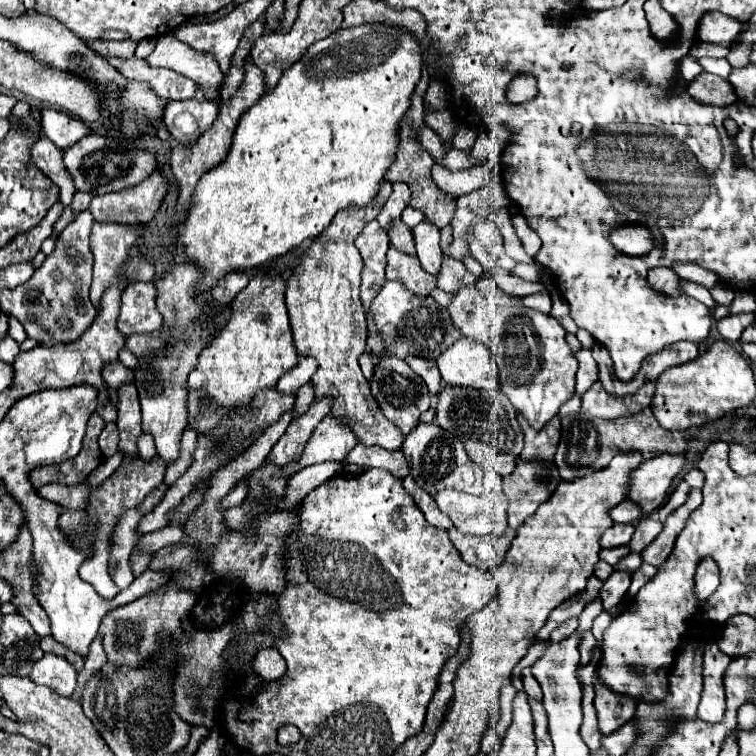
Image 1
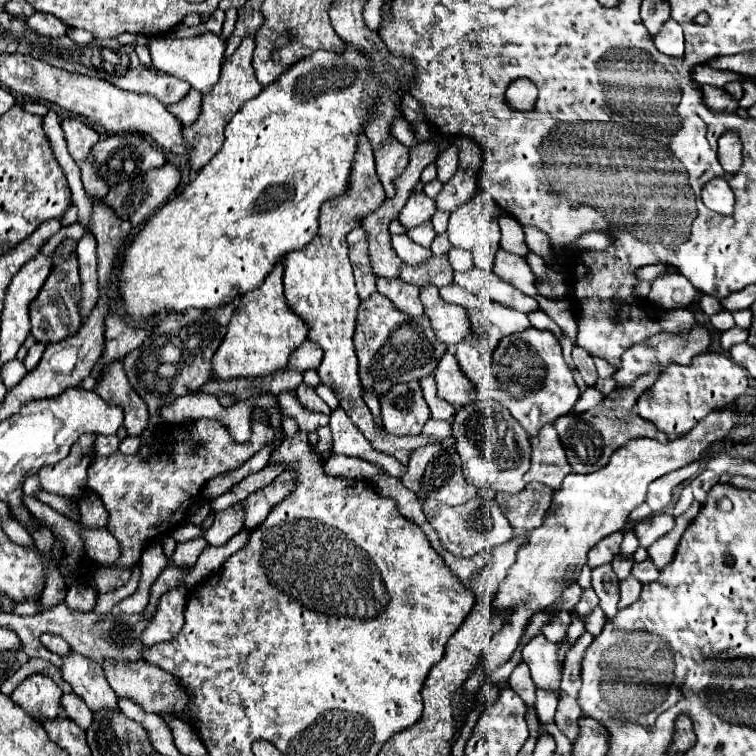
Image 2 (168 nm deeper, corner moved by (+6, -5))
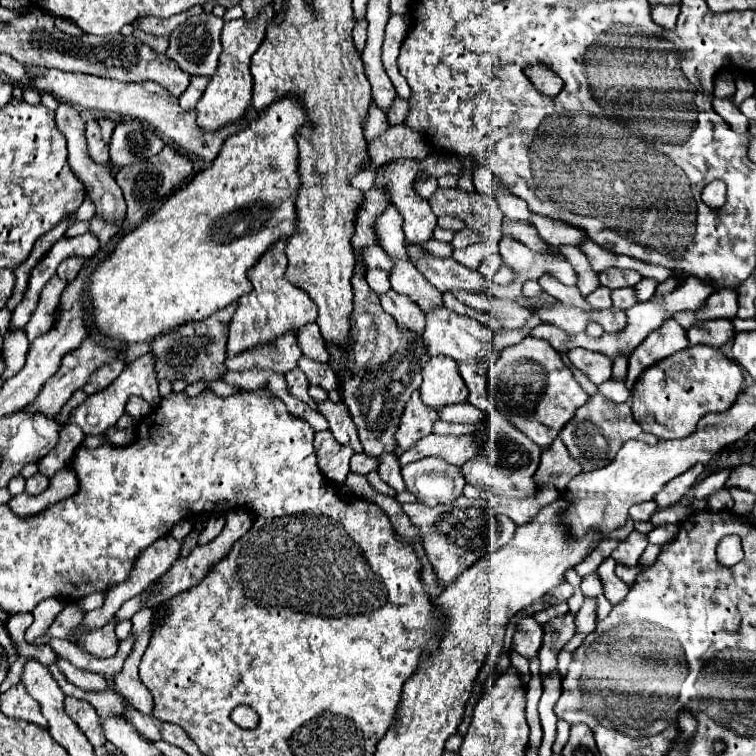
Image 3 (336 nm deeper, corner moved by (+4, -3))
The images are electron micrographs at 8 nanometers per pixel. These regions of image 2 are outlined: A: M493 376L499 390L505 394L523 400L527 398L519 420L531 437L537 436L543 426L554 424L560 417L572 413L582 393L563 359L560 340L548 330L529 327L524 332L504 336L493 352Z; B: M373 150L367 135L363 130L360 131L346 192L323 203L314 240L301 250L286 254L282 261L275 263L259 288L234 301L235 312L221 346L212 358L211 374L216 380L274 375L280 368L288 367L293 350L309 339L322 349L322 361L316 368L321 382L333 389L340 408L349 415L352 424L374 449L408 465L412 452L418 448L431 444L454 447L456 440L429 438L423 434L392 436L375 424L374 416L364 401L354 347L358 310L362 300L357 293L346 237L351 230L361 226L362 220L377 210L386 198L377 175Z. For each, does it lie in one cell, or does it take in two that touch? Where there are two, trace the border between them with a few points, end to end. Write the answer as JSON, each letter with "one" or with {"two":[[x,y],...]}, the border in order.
{"A":"one","B":{"two":[[282,260],[284,298],[288,306],[307,324],[308,338]]}}

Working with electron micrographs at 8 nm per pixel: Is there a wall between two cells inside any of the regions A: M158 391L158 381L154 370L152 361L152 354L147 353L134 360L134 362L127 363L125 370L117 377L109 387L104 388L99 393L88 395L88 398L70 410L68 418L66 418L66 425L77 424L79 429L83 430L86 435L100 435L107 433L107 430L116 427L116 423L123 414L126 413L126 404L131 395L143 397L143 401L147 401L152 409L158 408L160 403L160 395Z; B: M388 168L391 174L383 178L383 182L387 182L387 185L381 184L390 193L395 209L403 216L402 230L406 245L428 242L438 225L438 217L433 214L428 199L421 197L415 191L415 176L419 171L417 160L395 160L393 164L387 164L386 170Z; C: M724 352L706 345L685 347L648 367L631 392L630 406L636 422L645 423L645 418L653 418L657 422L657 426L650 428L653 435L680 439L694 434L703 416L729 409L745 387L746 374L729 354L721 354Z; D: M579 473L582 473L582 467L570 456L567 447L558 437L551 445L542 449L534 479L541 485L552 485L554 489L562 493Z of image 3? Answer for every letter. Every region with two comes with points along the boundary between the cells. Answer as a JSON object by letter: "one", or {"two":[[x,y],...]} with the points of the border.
{"A":"one","B":"one","C":"one","D":"one"}

